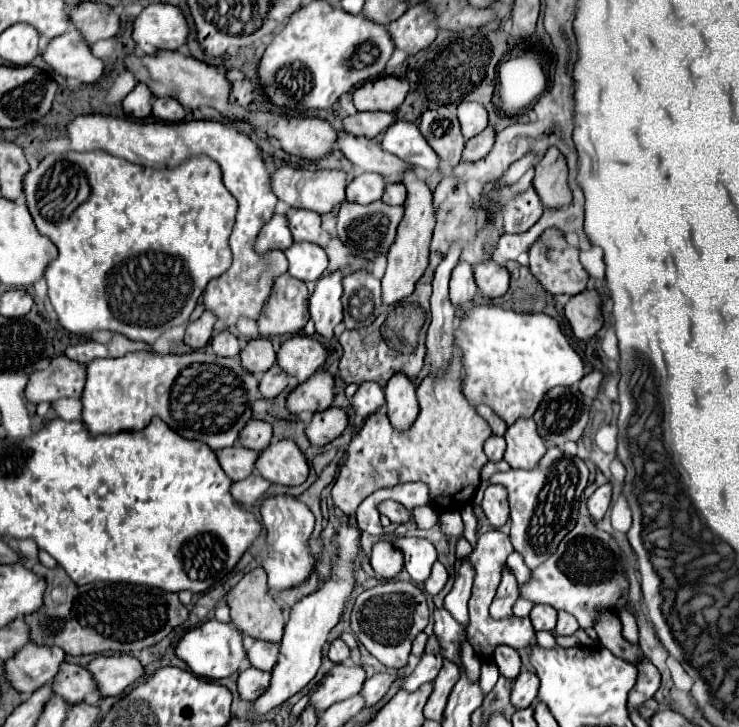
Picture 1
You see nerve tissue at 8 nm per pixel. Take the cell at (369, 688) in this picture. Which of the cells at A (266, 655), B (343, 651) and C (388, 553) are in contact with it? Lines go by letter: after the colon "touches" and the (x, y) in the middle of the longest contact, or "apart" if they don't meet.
A: apart
B: apart
C: apart

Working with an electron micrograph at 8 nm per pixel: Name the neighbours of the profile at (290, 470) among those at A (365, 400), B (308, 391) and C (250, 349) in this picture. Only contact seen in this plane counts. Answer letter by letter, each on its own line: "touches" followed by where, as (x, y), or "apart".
A: apart
B: apart
C: apart

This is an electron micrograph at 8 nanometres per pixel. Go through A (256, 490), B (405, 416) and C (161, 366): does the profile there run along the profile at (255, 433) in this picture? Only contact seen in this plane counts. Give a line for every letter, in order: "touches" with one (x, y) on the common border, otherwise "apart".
A: apart
B: apart
C: touches (243, 428)

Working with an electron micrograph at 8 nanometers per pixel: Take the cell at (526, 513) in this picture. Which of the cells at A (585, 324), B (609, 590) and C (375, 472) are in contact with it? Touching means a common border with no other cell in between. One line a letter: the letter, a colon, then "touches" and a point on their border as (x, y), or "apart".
A: apart
B: touches (557, 546)
C: touches (475, 492)

